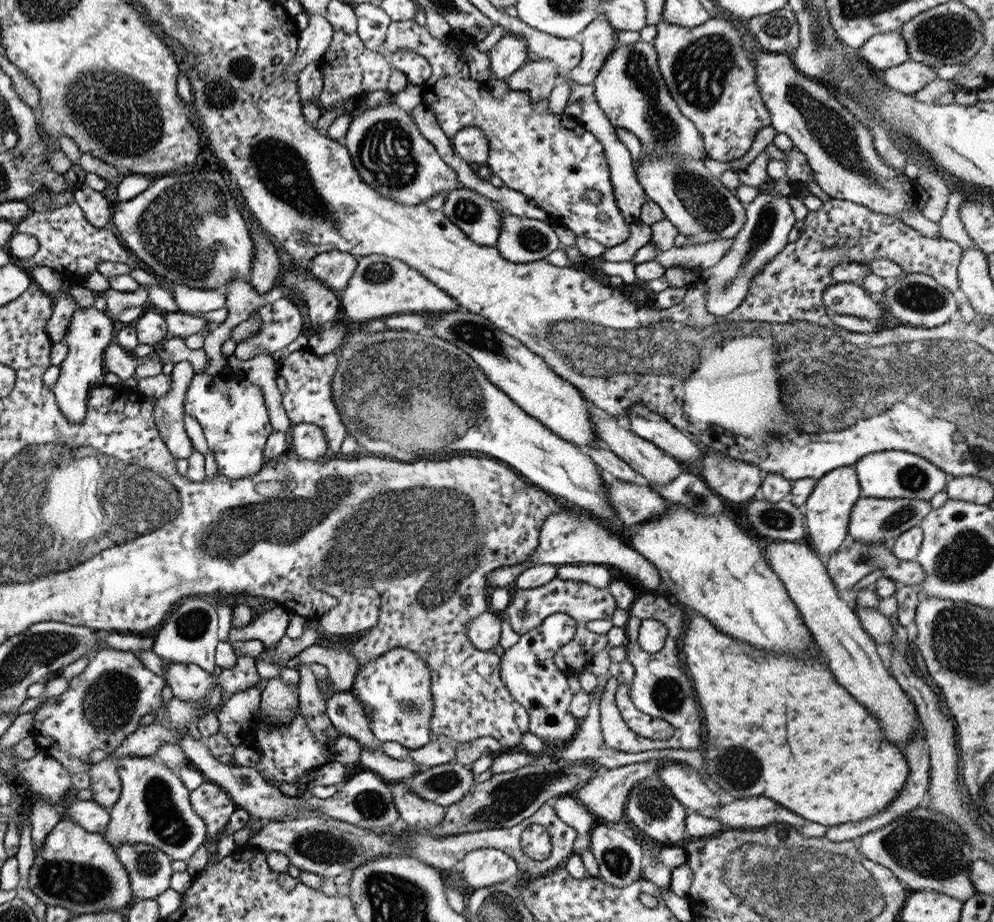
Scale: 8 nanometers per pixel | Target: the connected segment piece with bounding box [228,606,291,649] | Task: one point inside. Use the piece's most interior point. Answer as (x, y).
(270, 626)

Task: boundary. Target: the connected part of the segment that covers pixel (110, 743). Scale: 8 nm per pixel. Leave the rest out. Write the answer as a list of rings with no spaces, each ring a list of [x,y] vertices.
[[[103,646],[87,662],[79,675],[67,681],[67,689],[58,697],[51,698],[41,705],[33,715],[32,729],[29,734],[35,740],[37,748],[47,756],[54,758],[71,775],[89,770],[91,750],[103,750],[109,754],[123,742],[123,738],[135,732],[140,725],[139,718],[154,713],[155,719],[167,718],[167,708],[160,702],[163,679],[143,666],[137,658],[139,650],[113,650]]]

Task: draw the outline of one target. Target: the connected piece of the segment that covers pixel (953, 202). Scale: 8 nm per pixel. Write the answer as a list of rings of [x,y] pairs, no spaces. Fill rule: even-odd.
[[[951,187],[944,214],[936,224],[939,226],[939,238],[955,242],[959,248],[967,250],[967,248],[976,248],[976,246],[967,236],[958,218],[959,205],[963,200],[965,200],[965,195],[961,190]]]

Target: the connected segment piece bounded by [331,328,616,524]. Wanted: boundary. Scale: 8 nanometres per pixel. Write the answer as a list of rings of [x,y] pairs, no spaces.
[[[387,328],[387,330],[379,332],[379,334],[366,333],[364,331],[347,333],[343,345],[339,345],[335,356],[335,371],[333,371],[333,377],[331,377],[331,402],[333,402],[333,406],[337,408],[341,424],[345,426],[347,434],[349,434],[349,430],[357,430],[357,432],[367,434],[367,436],[371,436],[371,438],[387,440],[389,444],[397,446],[397,448],[403,450],[403,452],[427,450],[427,452],[439,452],[439,454],[441,454],[441,452],[445,452],[445,454],[447,454],[447,452],[475,452],[475,454],[479,452],[479,454],[487,454],[487,456],[491,456],[491,459],[495,458],[495,460],[498,460],[507,467],[510,467],[513,471],[516,471],[524,480],[527,480],[531,485],[553,496],[557,501],[566,503],[566,505],[572,506],[574,509],[579,509],[589,514],[602,524],[615,520],[615,513],[613,513],[613,509],[611,509],[611,505],[609,505],[609,501],[607,501],[607,493],[605,493],[605,487],[603,487],[603,472],[593,463],[589,456],[581,454],[574,444],[559,438],[559,436],[547,429],[545,425],[541,424],[539,420],[525,414],[522,408],[519,408],[519,406],[517,406],[502,390],[493,386],[493,384],[485,378],[479,366],[475,365],[475,362],[459,347],[439,337],[428,337],[417,333],[413,334],[413,332],[409,334],[408,330]]]

